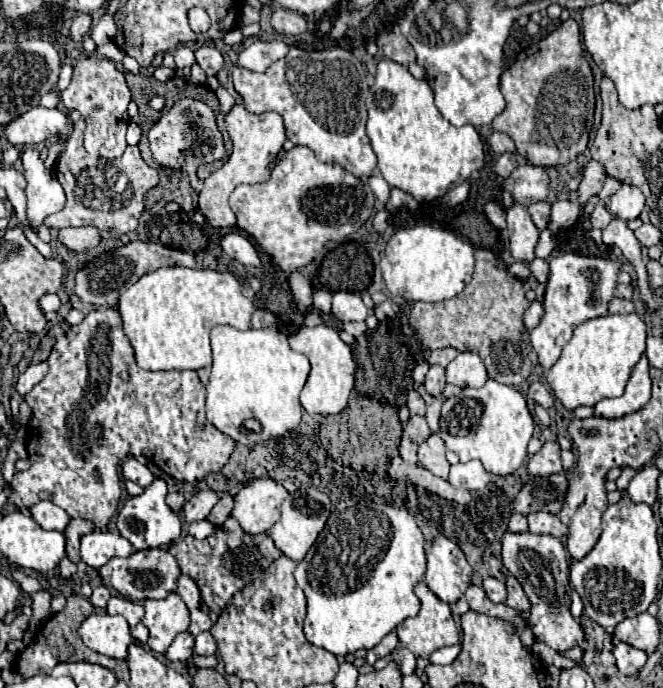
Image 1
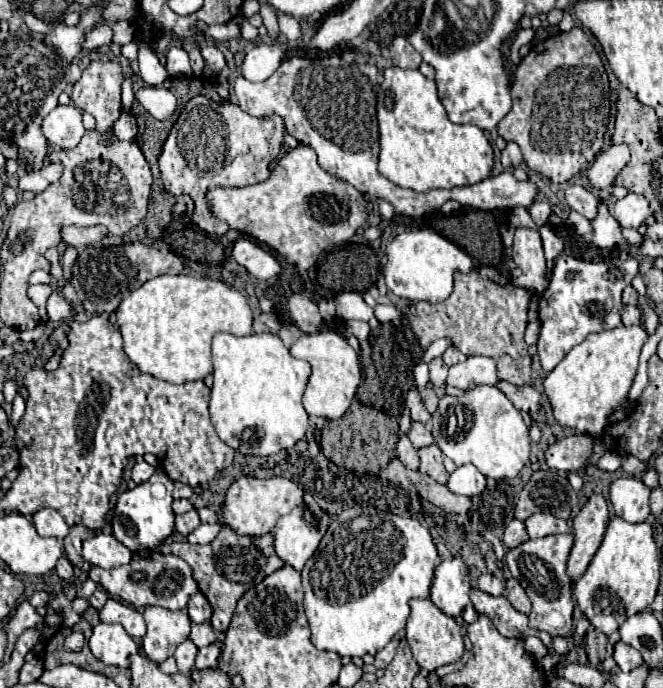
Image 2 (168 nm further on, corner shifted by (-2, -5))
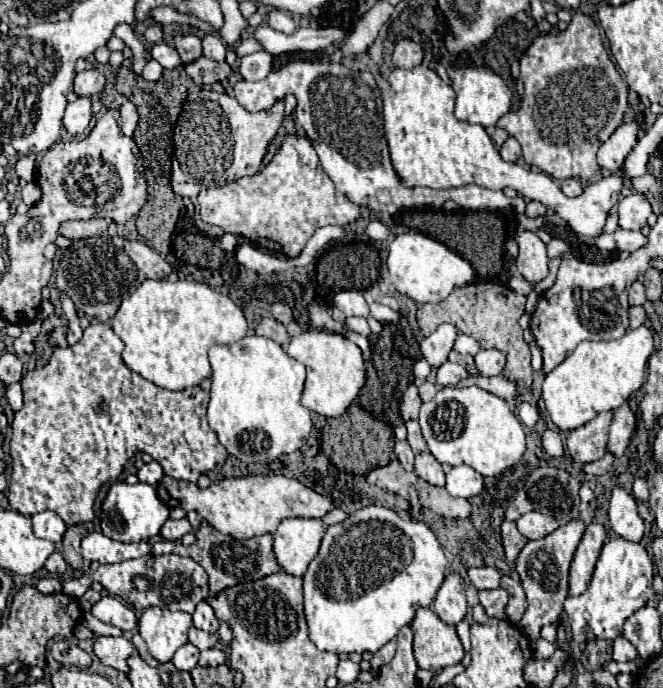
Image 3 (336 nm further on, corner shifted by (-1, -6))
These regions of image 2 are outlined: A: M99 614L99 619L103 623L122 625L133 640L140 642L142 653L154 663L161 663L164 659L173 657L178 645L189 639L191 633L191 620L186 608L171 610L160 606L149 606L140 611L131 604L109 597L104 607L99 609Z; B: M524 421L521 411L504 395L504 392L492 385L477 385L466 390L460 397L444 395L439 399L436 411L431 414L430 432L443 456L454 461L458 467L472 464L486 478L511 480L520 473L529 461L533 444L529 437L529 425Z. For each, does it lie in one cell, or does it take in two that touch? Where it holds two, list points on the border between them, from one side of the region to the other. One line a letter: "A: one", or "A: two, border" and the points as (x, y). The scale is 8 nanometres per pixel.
A: two, border (141, 610), (146, 630), (139, 641)
B: one

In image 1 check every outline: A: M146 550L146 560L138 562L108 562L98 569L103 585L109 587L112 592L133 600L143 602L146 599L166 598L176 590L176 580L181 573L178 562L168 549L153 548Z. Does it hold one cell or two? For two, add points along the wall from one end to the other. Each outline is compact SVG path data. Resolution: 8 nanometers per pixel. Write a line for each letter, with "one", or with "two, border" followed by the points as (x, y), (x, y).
A: one

